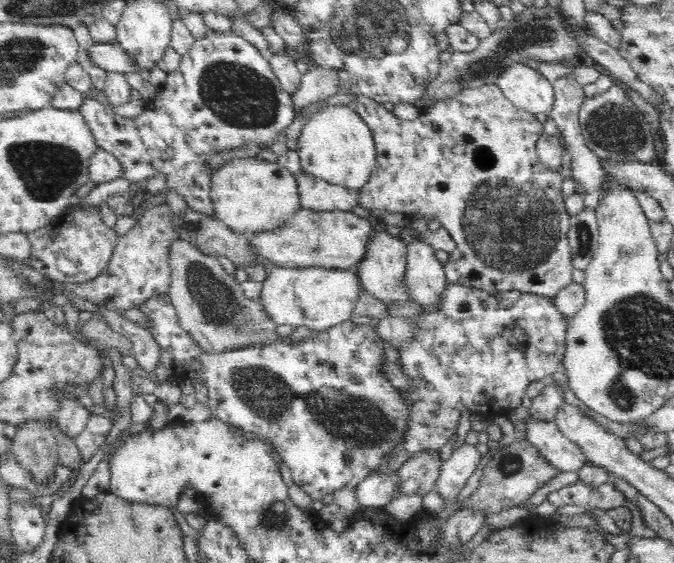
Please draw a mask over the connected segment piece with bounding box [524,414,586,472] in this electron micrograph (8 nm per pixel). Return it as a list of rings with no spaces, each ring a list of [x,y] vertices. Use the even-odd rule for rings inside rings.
[[[530,414],[526,420],[526,441],[538,447],[548,462],[560,471],[578,471],[585,466],[584,453],[566,438],[555,420],[540,420]]]

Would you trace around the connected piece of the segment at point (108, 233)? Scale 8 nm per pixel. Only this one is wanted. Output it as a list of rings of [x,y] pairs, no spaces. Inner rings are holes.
[[[83,193],[48,225],[28,232],[26,236],[31,244],[29,264],[44,274],[50,281],[59,284],[80,285],[102,274],[111,261],[117,245],[116,231],[104,224],[100,207],[93,202],[85,202]]]

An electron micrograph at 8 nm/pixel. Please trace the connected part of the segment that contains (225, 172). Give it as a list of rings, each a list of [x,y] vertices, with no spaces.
[[[255,156],[224,162],[214,173],[212,184],[215,216],[232,232],[248,237],[281,229],[302,206],[297,174]]]

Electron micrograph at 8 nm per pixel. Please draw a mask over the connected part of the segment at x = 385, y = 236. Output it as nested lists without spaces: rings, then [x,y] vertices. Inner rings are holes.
[[[387,231],[376,233],[369,242],[369,249],[365,256],[363,261],[356,266],[356,271],[369,294],[384,302],[386,306],[416,301],[411,295],[409,282],[406,278],[407,250],[406,243],[401,238],[394,237]]]

